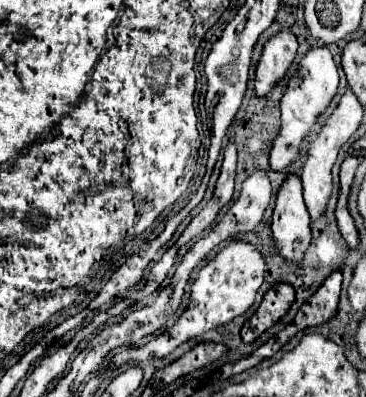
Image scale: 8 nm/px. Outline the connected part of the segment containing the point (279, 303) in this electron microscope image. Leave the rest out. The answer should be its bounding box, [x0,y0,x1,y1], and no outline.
[241,283,295,343]

